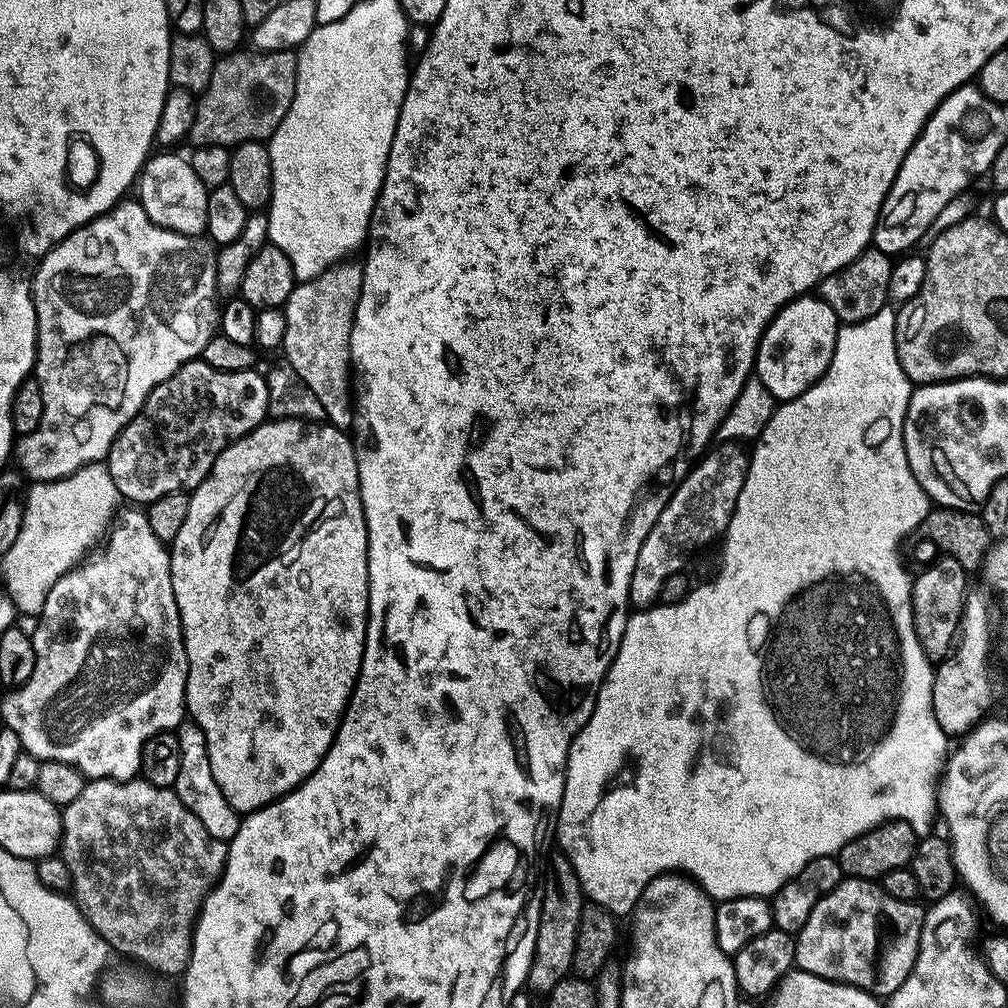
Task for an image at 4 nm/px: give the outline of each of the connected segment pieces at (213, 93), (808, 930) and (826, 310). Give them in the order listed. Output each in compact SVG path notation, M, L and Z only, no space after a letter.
M237 50L221 55L214 66L214 74L210 78L208 88L199 93L196 106L194 126L190 140L196 148L206 146L222 146L231 149L238 144L251 140L267 141L268 137L278 130L282 118L290 110L290 102L294 102L296 89L296 52L261 52L259 50Z
M841 879L830 894L826 894L814 906L806 926L795 933L796 963L795 967L802 972L809 972L823 980L833 980L836 984L849 984L861 988L877 998L887 998L906 982L914 962L918 958L920 935L924 925L925 909L911 900L890 898L886 890L874 880Z
M809 294L792 300L770 321L768 329L762 334L756 351L755 379L760 380L762 386L766 386L766 390L770 390L770 394L777 402L798 398L826 374L834 358L834 346L841 326L841 321L836 319L834 310L830 310L830 306L826 306L826 302L820 299L819 295Z

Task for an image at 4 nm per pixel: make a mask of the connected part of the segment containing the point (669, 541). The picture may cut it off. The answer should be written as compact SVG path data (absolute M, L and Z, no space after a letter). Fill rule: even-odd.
M740 442L717 443L686 474L684 481L676 485L670 502L666 502L662 514L658 514L658 522L654 522L650 534L646 534L642 550L638 550L638 562L634 562L628 595L633 609L653 607L659 601L662 582L670 578L670 574L684 572L696 548L704 548L715 540L717 543L723 537L734 514L738 494L742 494L742 482L746 482L750 456L744 448Z

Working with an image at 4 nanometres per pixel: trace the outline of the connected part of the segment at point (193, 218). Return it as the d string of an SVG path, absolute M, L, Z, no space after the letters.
M164 150L161 156L149 155L138 177L138 189L140 196L138 202L146 210L146 214L158 226L162 226L171 232L177 232L183 236L203 237L207 233L206 226L206 202L208 201L208 189L194 174L191 159L175 156L175 151Z

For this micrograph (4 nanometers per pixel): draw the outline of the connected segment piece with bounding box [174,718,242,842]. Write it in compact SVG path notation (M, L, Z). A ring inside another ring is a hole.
M190 718L185 719L175 729L175 734L182 758L178 761L178 778L174 791L186 806L186 810L190 810L190 814L194 814L194 818L198 818L202 826L206 826L206 834L230 842L234 834L238 834L242 816L232 809L230 802L226 802L218 782L214 782L214 770L210 770L210 754L206 750L206 734L202 734L202 730Z

